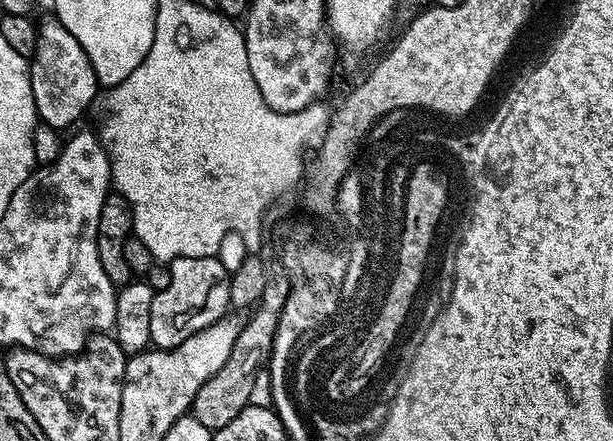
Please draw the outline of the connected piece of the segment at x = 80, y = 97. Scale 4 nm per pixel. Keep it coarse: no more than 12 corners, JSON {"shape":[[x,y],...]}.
{"shape":[[53,17],[29,76],[38,120],[77,125],[99,92],[83,45]]}

